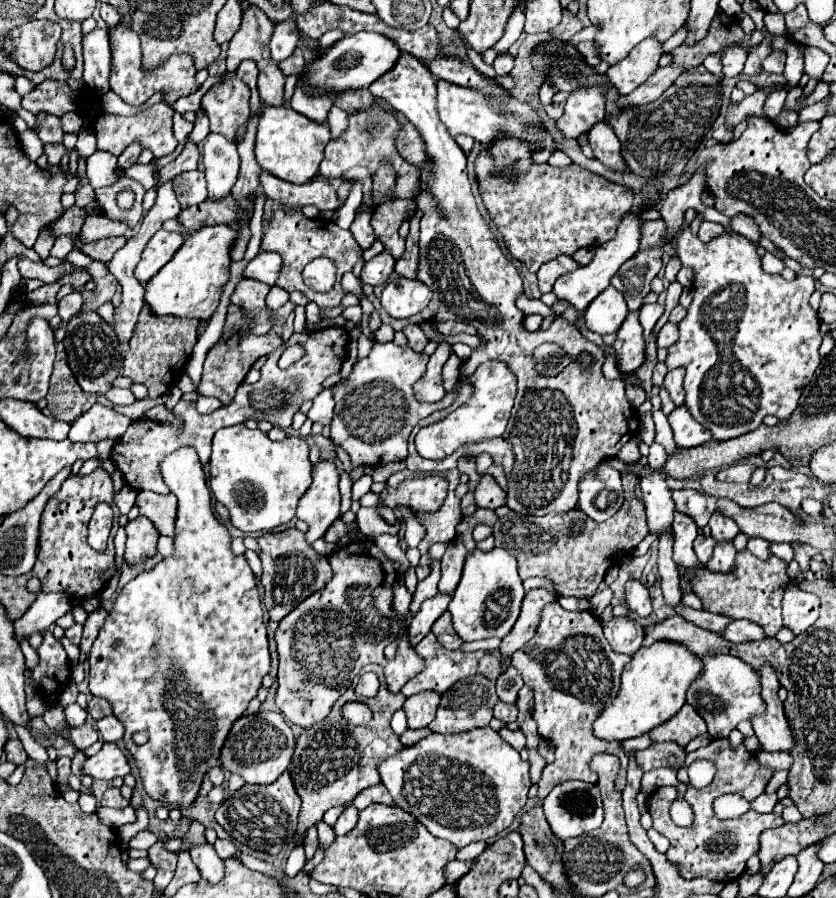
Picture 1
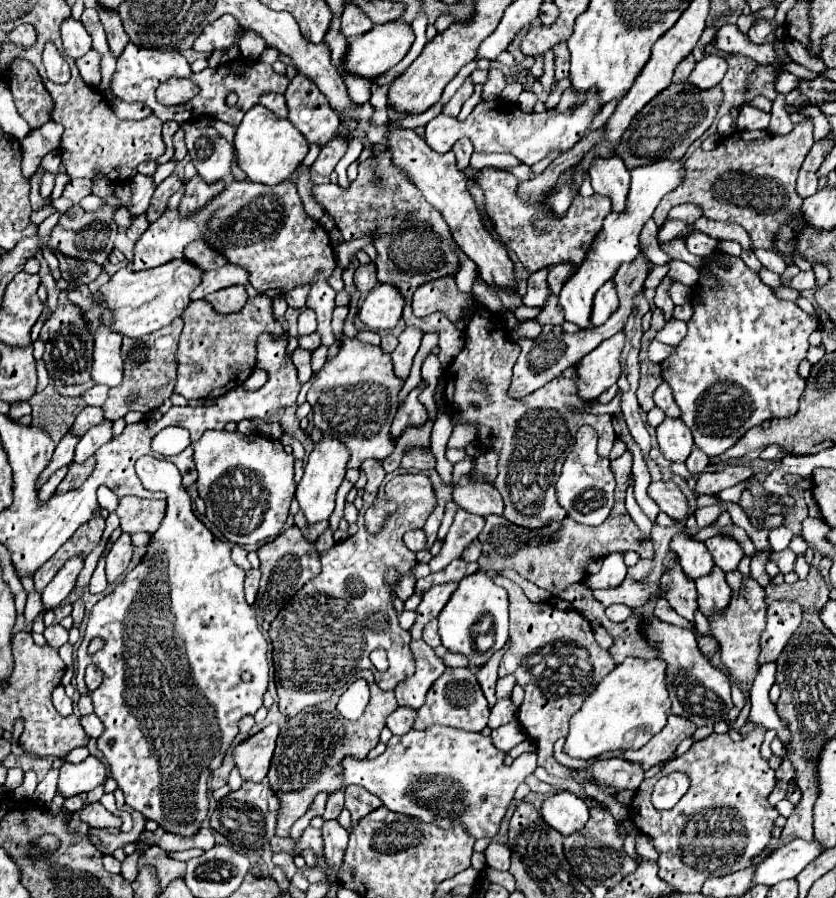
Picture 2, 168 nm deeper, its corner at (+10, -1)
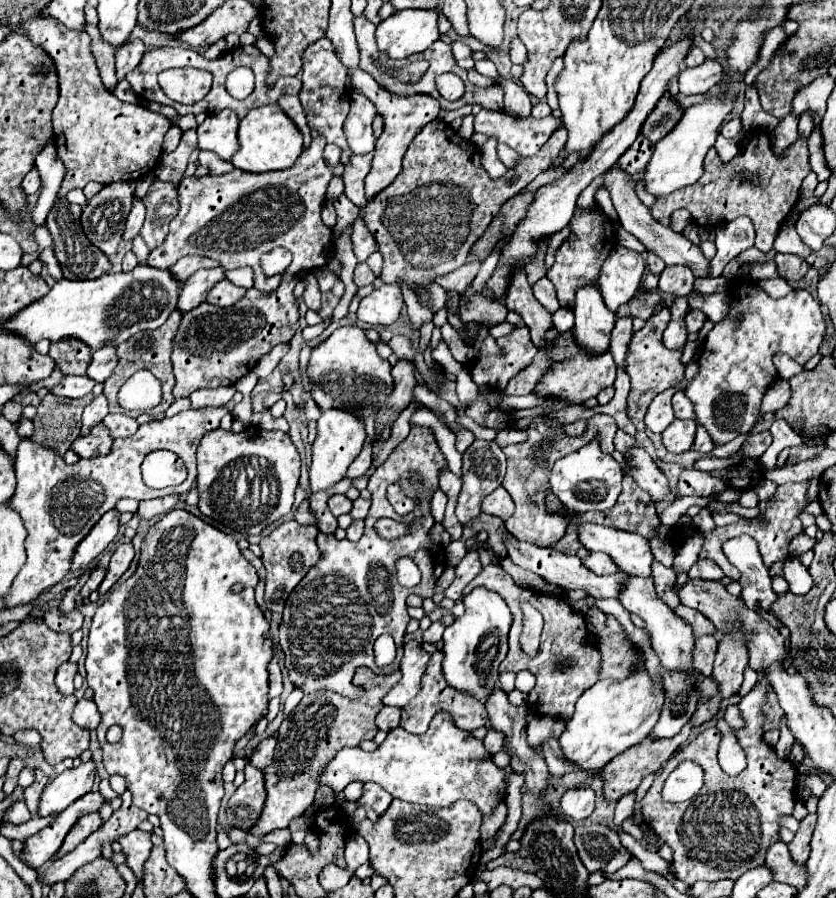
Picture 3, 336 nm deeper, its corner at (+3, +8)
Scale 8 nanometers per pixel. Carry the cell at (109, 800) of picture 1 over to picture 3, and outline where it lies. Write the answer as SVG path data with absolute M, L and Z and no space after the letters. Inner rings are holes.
M89 813L85 817L81 817L75 827L69 831L69 835L65 837L61 849L57 851L55 859L59 859L61 855L67 855L67 851L73 851L73 847L77 847L77 843L83 843L93 831L97 831L101 827L101 817L99 813Z

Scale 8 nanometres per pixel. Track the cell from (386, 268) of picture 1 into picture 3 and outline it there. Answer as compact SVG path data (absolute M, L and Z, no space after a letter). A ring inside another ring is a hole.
M359 263L357 265L357 269L355 269L355 275L353 275L353 281L355 281L355 285L357 287L365 287L365 285L369 285L369 283L375 283L375 273L369 269L369 265L367 263Z

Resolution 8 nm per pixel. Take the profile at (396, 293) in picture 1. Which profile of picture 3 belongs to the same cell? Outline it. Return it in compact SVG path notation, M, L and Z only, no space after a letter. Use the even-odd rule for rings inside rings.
M381 285L371 295L361 299L357 309L357 319L369 325L381 327L391 325L399 319L403 307L403 297L397 285Z

